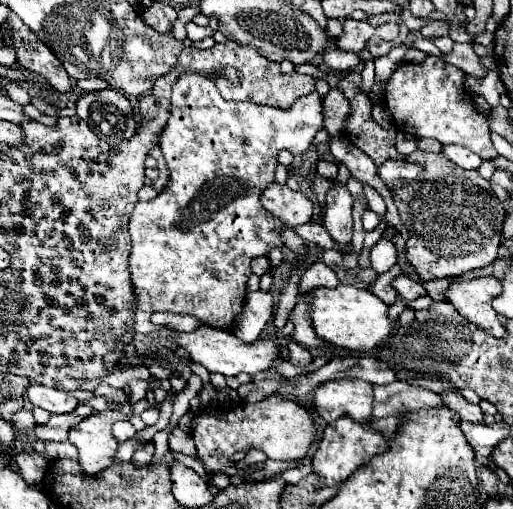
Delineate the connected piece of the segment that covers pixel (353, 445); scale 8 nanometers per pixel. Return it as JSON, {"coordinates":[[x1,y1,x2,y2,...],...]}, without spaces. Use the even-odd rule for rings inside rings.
{"coordinates":[[340,417,324,429,324,437,318,445,318,451,314,453,312,467,314,467,314,473,324,477,328,487,332,487,334,483,348,479,358,467,366,465,374,455,380,455,384,451,388,451,388,441,372,427,370,421,356,423,354,419]]}

